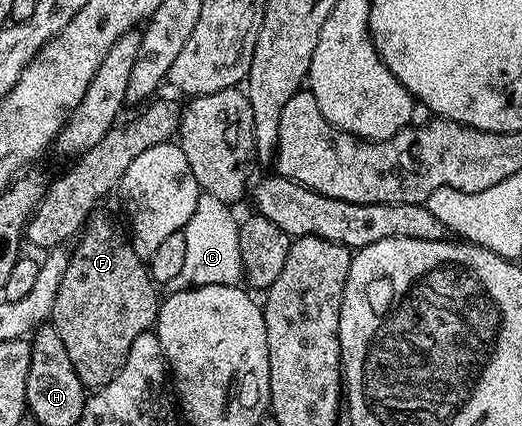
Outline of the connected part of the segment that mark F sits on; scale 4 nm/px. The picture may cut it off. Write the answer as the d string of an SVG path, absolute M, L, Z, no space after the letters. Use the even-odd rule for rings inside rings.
M103 209L92 213L77 236L75 252L70 252L65 277L61 277L61 289L57 289L57 297L53 301L50 326L57 329L57 337L61 337L65 353L69 353L69 361L73 361L77 377L87 389L104 387L118 375L129 357L133 341L137 341L141 333L152 330L155 318L159 316L161 295L155 292L157 284L151 277L148 264L137 257L128 232L124 228L123 231L115 224L114 217L106 215Z

